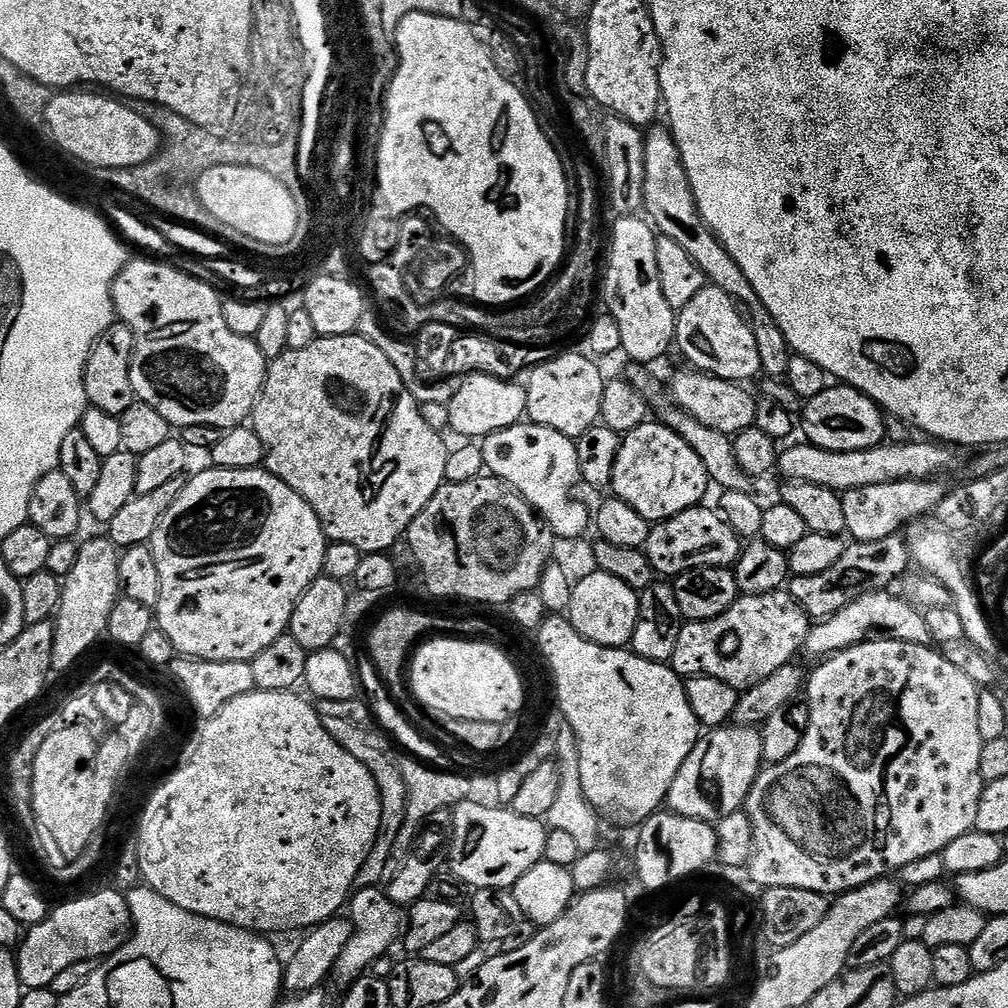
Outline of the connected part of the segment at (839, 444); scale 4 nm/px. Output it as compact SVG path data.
M837 386L830 390L822 390L818 398L805 403L802 413L803 439L815 448L835 452L873 448L885 443L884 415L880 405L857 388Z

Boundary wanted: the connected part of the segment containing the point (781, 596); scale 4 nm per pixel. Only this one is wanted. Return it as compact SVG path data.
M787 591L741 595L718 618L685 623L678 634L670 666L682 678L709 676L743 690L793 663L796 651L799 653L804 647L809 627L810 617Z

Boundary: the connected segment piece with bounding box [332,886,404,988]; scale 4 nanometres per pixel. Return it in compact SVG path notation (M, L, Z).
M378 886L357 889L349 899L348 914L353 926L346 947L338 956L333 968L332 980L341 988L347 988L358 977L365 975L374 960L387 955L395 943L399 943L404 929L401 909L389 899L387 893Z

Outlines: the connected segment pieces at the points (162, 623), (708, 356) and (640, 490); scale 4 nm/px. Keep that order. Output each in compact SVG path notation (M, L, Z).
M208 466L205 472L198 473L193 480L189 479L185 483L182 494L174 498L174 506L166 510L166 514L160 519L152 535L150 547L154 554L154 562L158 562L158 582L162 582L162 590L158 594L158 602L154 609L155 623L159 631L164 632L166 638L170 638L170 642L174 642L176 651L181 657L210 662L252 660L258 654L262 654L262 650L266 650L266 646L270 646L274 638L285 635L289 631L292 615L296 609L296 603L300 601L300 596L324 571L324 559L329 543L312 507L272 472L263 467L250 470L226 470Z
M706 286L685 308L679 309L676 318L675 347L680 347L680 352L689 360L693 369L708 372L711 376L717 376L723 380L748 382L751 376L761 375L758 347L752 333L749 321L745 313L738 307L737 301L733 300L727 292L723 292L715 286Z
M649 422L638 426L634 431L627 433L620 441L618 450L618 462L614 462L614 478L612 479L611 491L615 499L626 502L642 514L649 522L659 522L666 518L674 518L674 514L682 514L686 510L697 507L700 500L710 489L708 471L702 466L702 458L674 434L666 425L659 422Z

